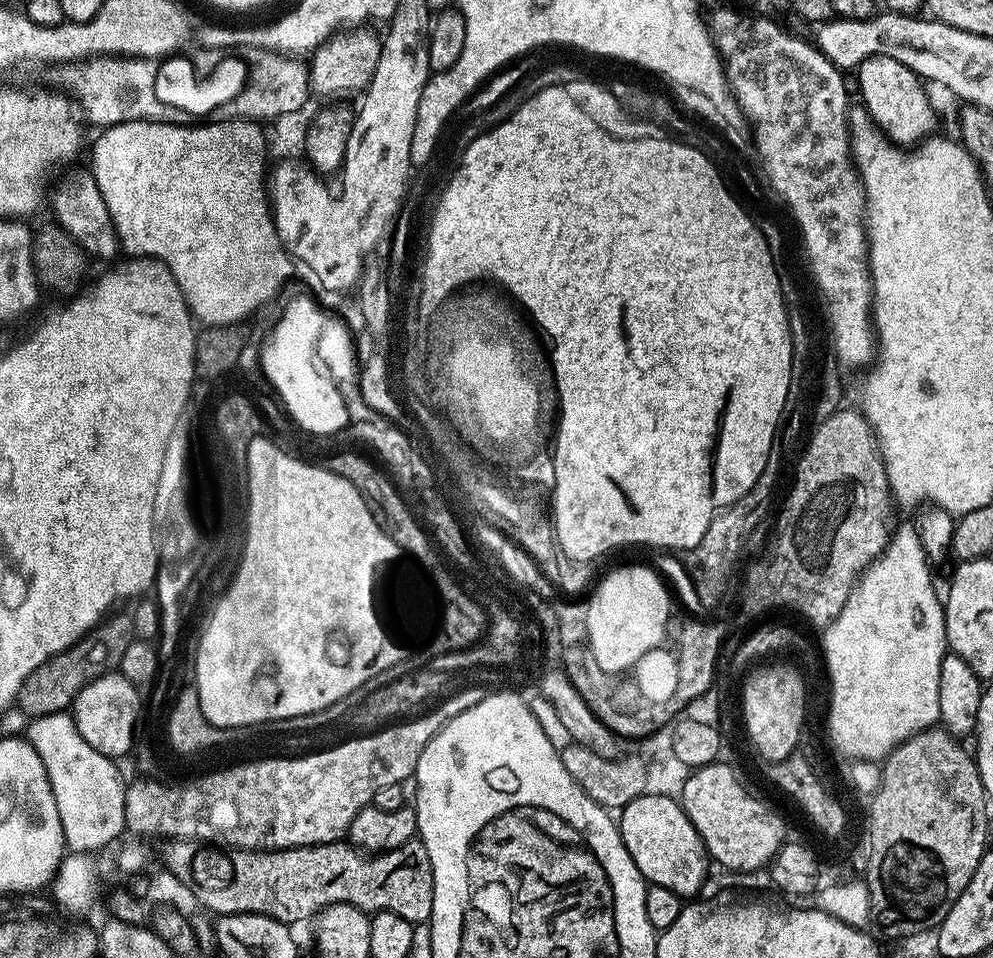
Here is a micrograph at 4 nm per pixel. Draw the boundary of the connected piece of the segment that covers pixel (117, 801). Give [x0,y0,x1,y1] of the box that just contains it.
[26,711,125,854]

